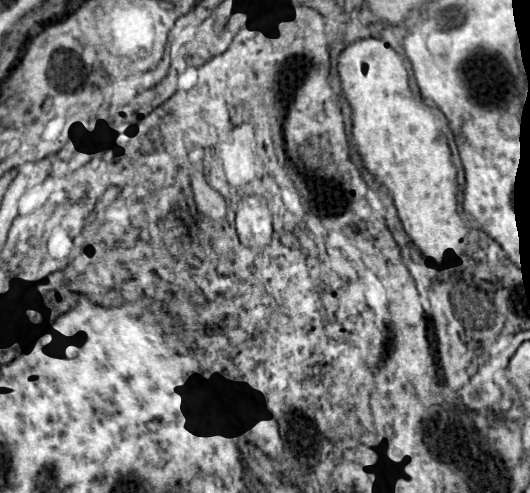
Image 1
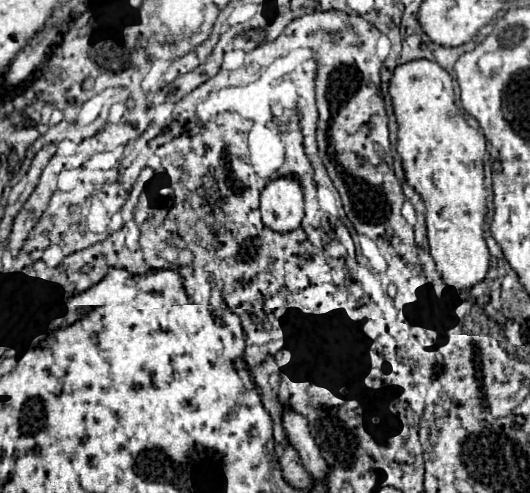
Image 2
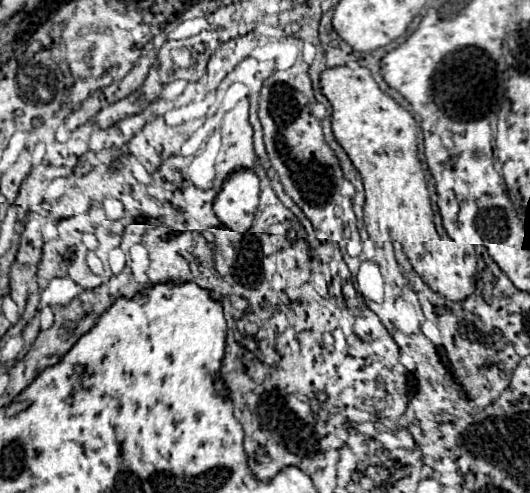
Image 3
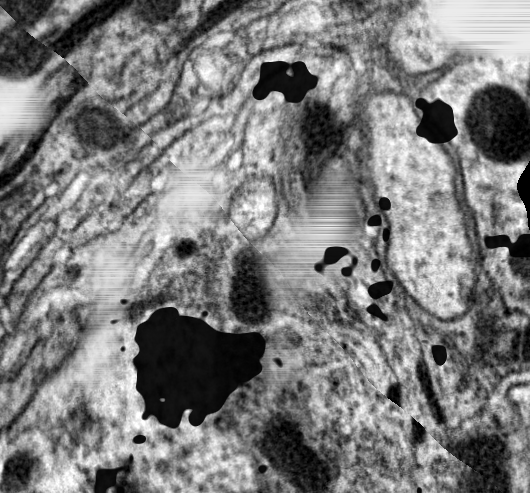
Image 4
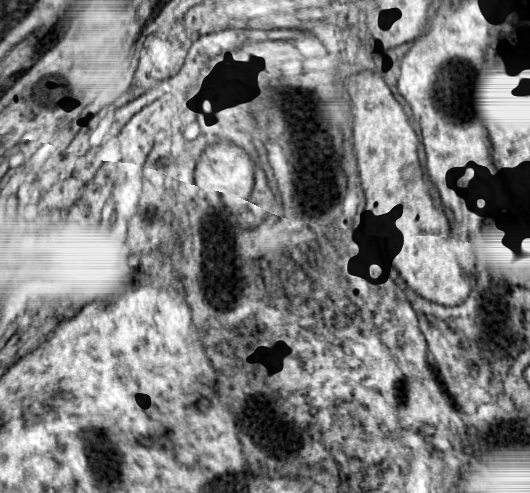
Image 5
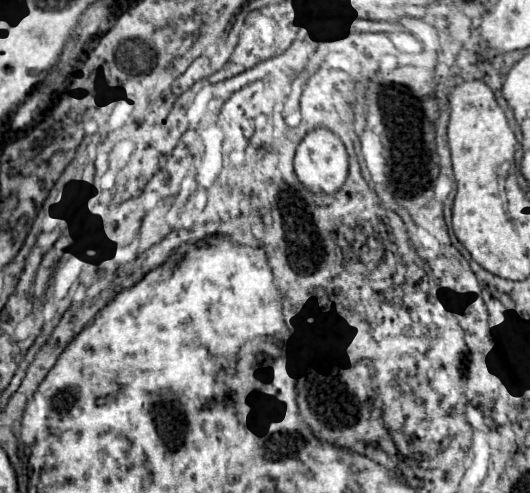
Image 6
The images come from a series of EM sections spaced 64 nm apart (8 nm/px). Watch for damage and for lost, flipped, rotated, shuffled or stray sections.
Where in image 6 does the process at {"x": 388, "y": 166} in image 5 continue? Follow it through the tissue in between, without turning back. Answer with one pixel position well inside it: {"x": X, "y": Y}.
{"x": 500, "y": 231}

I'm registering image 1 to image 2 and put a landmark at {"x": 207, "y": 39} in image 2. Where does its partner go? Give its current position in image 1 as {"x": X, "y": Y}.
{"x": 160, "y": 59}

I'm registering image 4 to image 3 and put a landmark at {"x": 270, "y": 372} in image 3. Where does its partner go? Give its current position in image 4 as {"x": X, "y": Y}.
{"x": 277, "y": 410}

